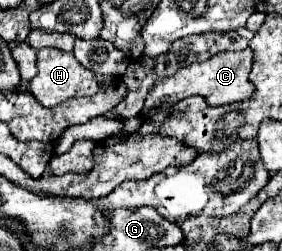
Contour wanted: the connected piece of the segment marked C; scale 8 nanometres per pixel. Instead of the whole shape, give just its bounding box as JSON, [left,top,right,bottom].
[141,47,255,119]

